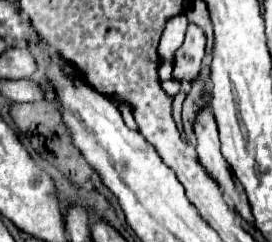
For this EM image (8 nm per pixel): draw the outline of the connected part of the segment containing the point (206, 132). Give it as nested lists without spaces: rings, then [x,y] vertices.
[[[202,109],[198,113],[194,133],[196,133],[196,151],[198,151],[198,159],[200,159],[202,167],[220,185],[224,195],[230,197],[234,211],[242,219],[246,219],[250,225],[254,225],[254,217],[250,213],[246,193],[244,193],[242,185],[238,183],[238,179],[234,177],[230,165],[226,163],[226,159],[220,153],[218,127],[216,127],[216,121],[214,121],[214,115],[210,113],[210,109]]]

